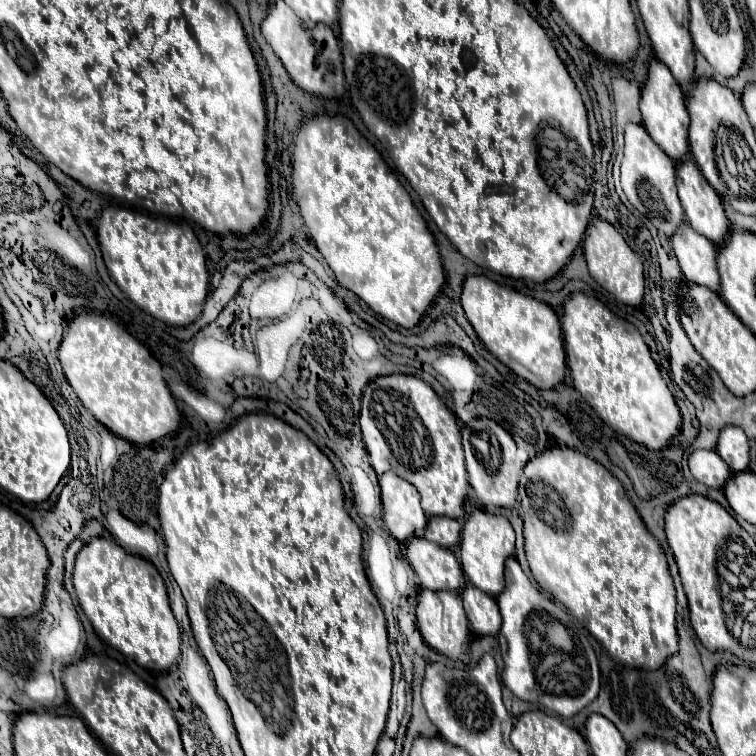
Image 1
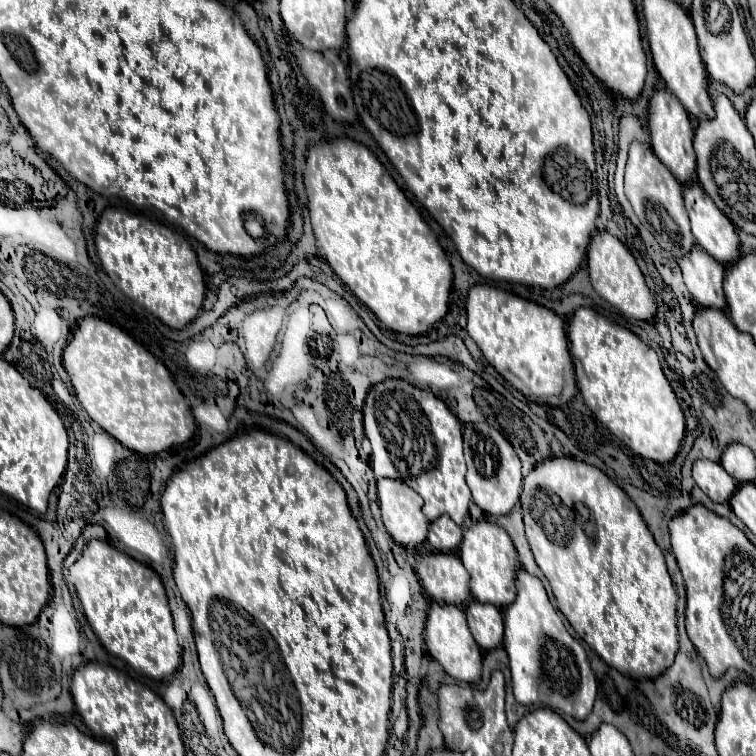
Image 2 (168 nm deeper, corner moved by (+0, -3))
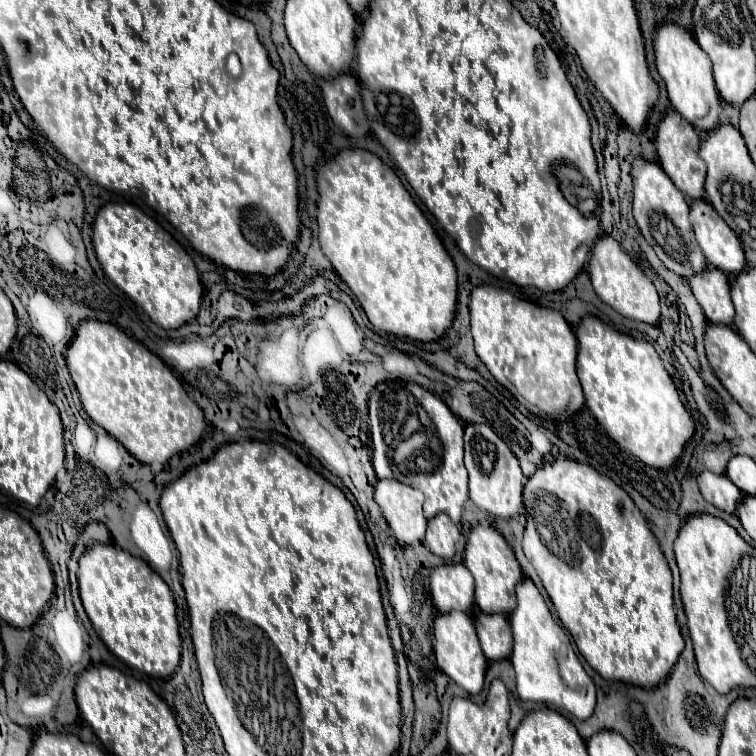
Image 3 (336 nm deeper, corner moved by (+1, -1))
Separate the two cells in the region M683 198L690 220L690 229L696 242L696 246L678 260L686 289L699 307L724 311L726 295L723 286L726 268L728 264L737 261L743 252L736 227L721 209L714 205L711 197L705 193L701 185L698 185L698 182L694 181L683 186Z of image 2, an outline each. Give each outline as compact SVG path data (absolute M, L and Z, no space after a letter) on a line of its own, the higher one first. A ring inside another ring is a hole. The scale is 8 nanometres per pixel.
M694 181L683 186L684 206L686 208L690 229L696 242L696 246L702 247L711 257L722 263L724 266L734 263L740 257L743 250L740 246L740 239L736 233L736 227L729 221L729 218L721 212L721 209L714 205L713 200L698 182Z
M694 246L678 260L686 289L699 307L726 310L724 266L702 247Z

